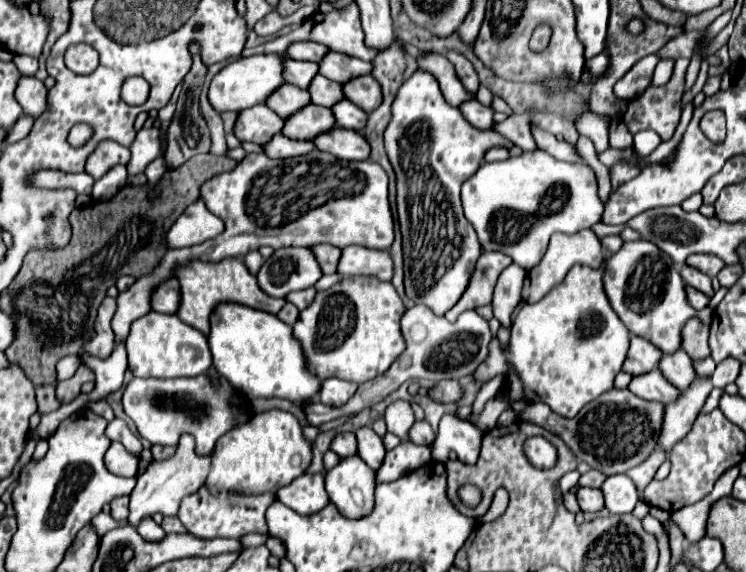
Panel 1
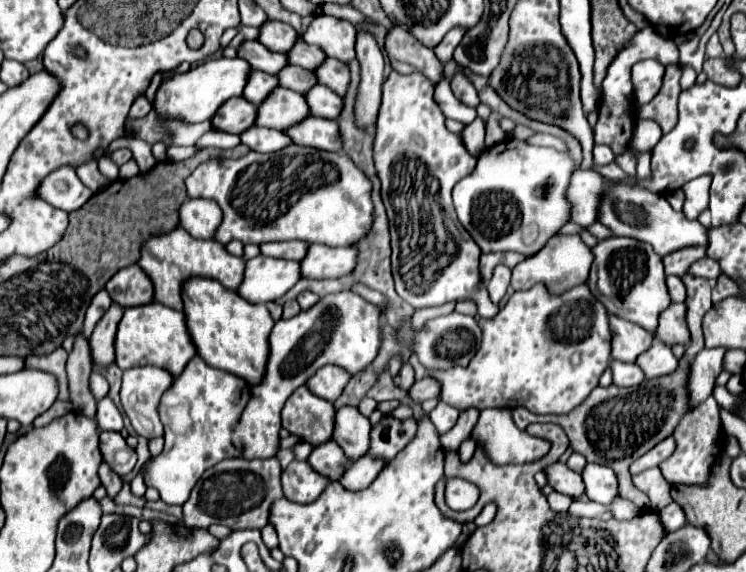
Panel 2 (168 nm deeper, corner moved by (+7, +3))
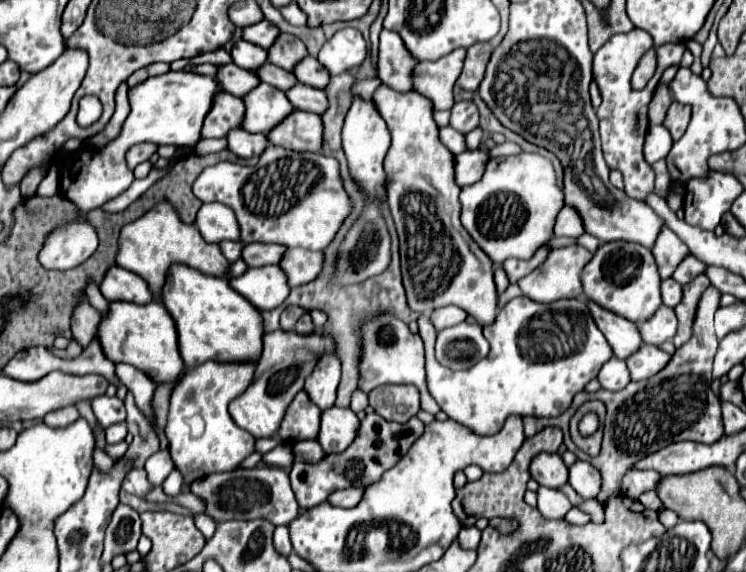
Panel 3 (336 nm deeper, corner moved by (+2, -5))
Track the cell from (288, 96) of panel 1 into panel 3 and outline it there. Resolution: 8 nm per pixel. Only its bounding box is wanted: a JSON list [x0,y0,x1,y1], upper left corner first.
[214,64,258,98]

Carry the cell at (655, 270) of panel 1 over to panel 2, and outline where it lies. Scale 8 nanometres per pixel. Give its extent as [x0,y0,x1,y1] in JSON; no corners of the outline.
[587,236,671,334]

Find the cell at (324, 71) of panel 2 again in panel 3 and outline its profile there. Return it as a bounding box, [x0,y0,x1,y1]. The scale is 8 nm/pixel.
[292,56,328,90]

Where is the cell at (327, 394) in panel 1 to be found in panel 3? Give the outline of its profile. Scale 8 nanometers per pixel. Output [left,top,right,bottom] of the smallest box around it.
[304,354,340,410]

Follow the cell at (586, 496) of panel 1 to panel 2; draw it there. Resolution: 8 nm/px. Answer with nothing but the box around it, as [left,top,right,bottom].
[545,462,585,500]

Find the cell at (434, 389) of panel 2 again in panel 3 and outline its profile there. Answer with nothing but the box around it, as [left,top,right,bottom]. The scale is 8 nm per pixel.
[368,386,420,424]

